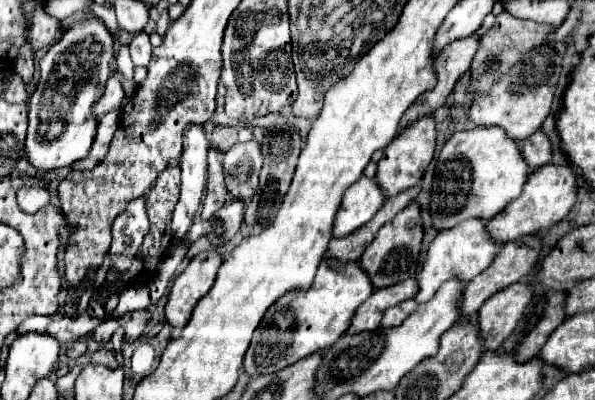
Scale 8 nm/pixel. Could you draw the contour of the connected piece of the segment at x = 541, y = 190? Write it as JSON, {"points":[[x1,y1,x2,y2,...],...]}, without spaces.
{"points":[[546,164,534,170,522,190,522,194,512,200,500,214,488,220,488,232,496,242,512,242,526,234,538,234,548,230,552,224,560,222,576,204,578,198,578,176,572,166]]}

